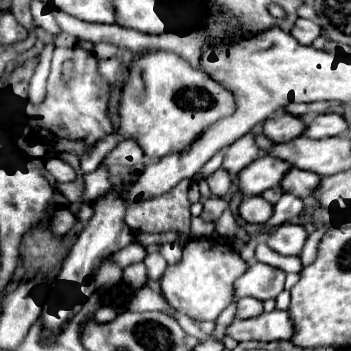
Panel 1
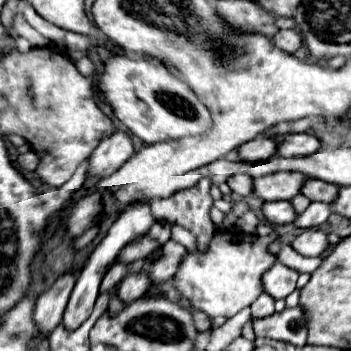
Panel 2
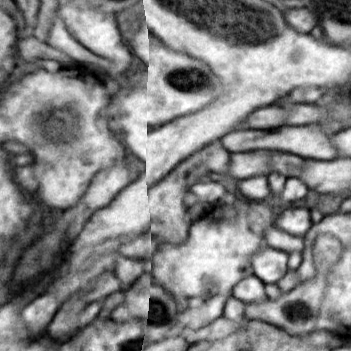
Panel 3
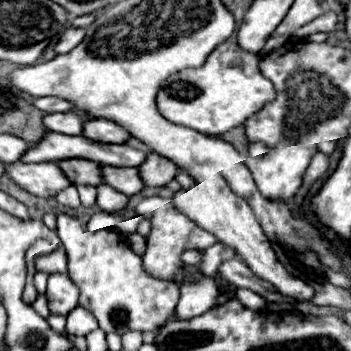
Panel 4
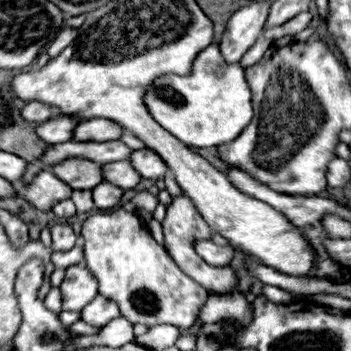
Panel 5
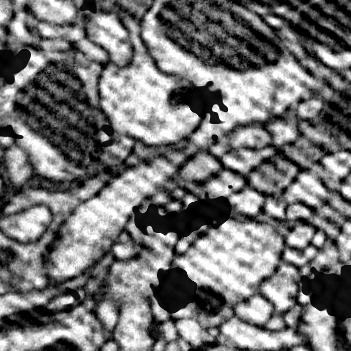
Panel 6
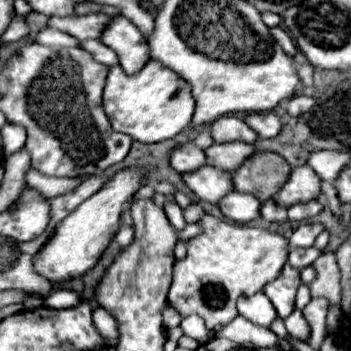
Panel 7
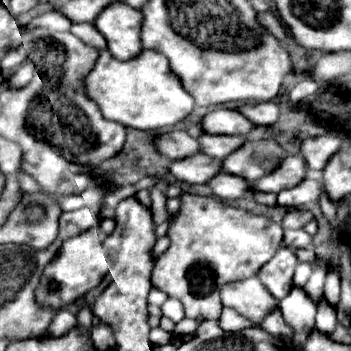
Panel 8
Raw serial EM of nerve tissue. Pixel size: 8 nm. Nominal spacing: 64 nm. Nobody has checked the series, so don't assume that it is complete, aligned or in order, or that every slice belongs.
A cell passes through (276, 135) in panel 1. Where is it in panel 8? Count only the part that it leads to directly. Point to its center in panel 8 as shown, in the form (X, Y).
(222, 122)

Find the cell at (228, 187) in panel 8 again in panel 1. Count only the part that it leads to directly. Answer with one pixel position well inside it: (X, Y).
(253, 209)

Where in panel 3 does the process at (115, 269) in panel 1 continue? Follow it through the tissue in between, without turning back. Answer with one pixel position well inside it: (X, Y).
(92, 312)

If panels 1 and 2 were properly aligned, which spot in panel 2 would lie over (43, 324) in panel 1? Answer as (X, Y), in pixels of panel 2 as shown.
(60, 334)

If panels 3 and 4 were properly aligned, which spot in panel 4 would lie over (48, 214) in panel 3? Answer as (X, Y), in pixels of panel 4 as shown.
(286, 206)

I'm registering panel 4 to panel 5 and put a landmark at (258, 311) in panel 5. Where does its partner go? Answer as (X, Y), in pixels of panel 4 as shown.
(234, 314)

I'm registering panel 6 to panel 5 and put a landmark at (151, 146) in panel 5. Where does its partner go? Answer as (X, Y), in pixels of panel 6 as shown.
(204, 153)

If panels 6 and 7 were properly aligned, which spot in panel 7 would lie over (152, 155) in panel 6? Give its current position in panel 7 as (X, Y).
(147, 150)

